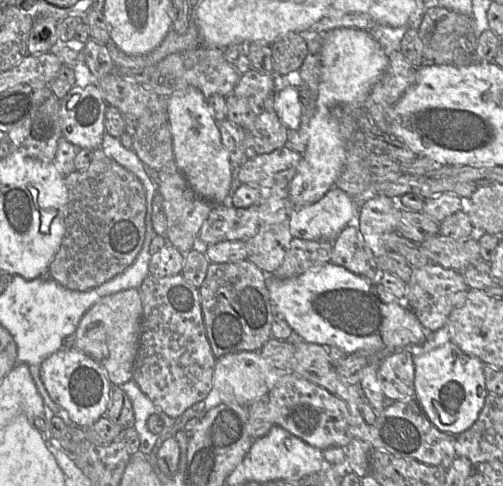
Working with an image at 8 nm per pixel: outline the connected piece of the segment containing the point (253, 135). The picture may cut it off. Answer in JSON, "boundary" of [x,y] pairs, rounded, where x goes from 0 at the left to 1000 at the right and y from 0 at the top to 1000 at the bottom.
{"boundary":[[[497,140],[479,154],[449,202],[449,243],[469,257],[483,276],[483,305],[489,327],[537,315],[571,296],[573,263],[561,253],[545,222],[547,195],[543,154]]]}

